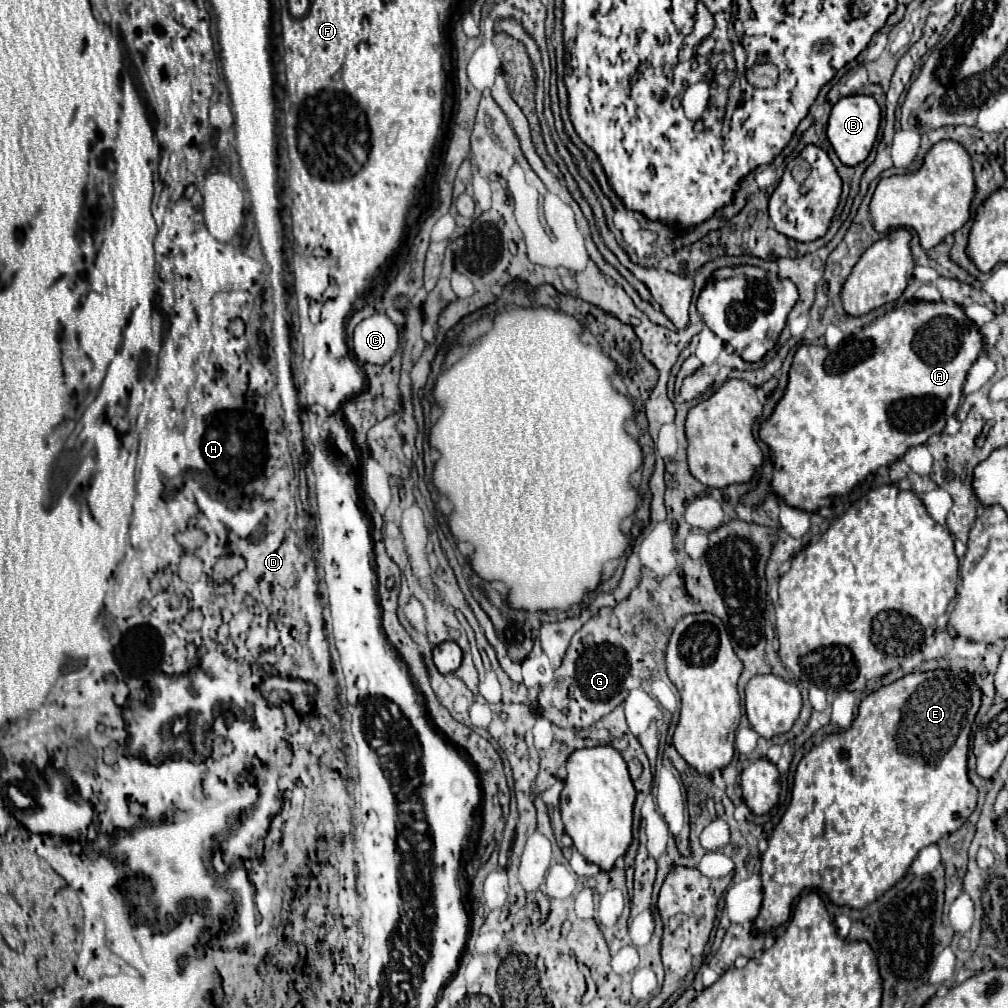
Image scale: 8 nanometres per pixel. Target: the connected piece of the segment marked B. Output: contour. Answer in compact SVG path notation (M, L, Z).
M846 96L832 106L828 122L828 140L846 166L858 166L864 162L876 142L880 128L880 106L872 96Z

